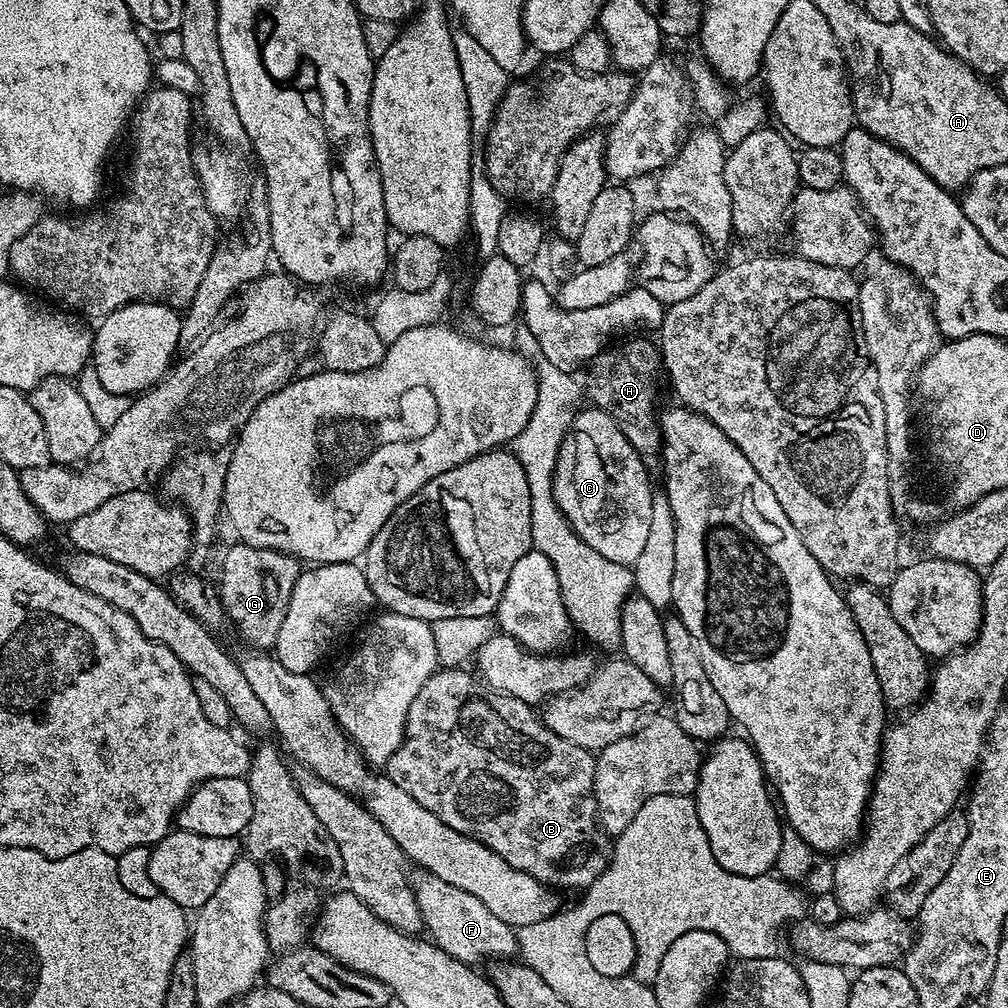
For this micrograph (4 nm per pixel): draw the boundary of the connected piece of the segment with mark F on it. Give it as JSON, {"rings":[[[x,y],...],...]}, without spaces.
{"rings":[[[423,870],[413,871],[410,879],[423,931],[446,954],[473,966],[479,965],[479,960],[492,962],[517,955],[514,929],[502,922],[502,918],[494,918],[474,894],[466,894],[466,890],[458,890],[458,886],[450,886],[450,882],[442,882],[442,878]]]}

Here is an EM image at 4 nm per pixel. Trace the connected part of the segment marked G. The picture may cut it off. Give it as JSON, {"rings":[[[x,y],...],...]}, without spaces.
{"rings":[[[236,542],[225,554],[220,564],[218,595],[227,619],[236,623],[236,632],[252,647],[249,649],[275,649],[278,630],[282,630],[290,606],[290,594],[301,571],[301,561],[295,556],[287,556],[278,550],[255,548],[243,542]]]}

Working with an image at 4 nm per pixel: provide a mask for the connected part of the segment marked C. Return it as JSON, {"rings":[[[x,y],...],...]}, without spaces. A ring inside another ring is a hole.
{"rings":[[[591,406],[576,413],[561,442],[553,471],[552,492],[561,513],[582,543],[593,547],[603,558],[632,566],[649,537],[651,488],[654,484],[648,479],[650,473],[644,466],[644,459],[634,450],[634,446],[630,446],[630,442],[626,442],[626,434],[618,430],[618,422],[614,422],[610,414]]]}

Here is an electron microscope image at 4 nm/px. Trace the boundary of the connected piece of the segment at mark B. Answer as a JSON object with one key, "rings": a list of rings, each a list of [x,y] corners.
{"rings":[[[441,667],[418,690],[410,702],[410,714],[406,714],[404,741],[388,760],[386,775],[446,826],[482,842],[498,858],[506,858],[514,870],[522,870],[553,890],[587,890],[610,859],[610,840],[596,819],[592,796],[596,756],[558,738],[538,718],[533,705],[489,692],[471,671],[464,671],[468,670]]]}

